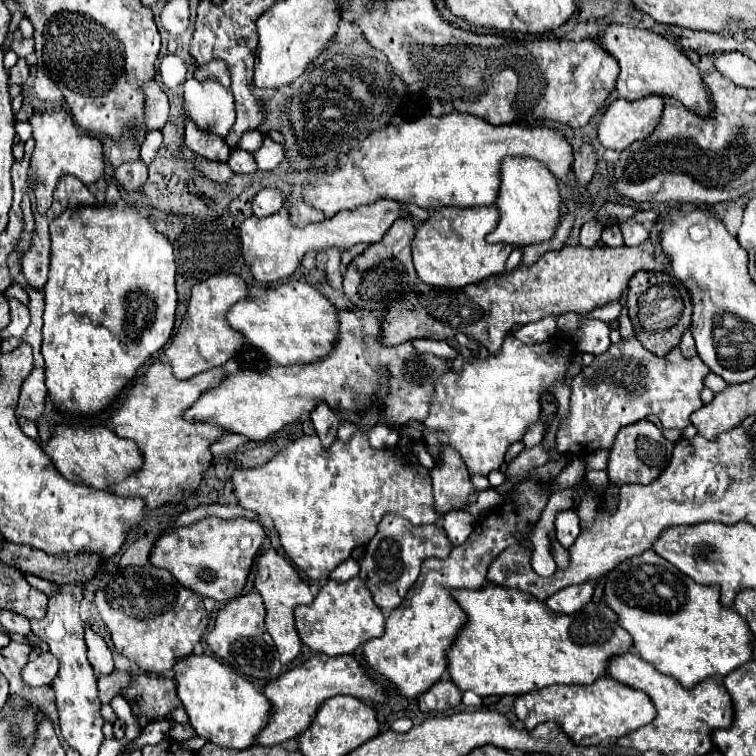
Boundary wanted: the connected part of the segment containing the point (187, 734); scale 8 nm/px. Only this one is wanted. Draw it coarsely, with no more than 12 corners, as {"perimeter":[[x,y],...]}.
{"perimeter":[[170,720],[172,740],[192,740],[196,732],[188,722]]}

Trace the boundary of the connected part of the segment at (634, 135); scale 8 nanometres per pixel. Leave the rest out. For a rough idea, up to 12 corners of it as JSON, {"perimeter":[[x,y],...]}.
{"perimeter":[[656,94],[616,98],[602,114],[598,140],[624,150],[658,126],[664,102]]}

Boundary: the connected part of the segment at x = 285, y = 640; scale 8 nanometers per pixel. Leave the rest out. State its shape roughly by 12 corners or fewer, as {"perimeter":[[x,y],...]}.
{"perimeter":[[274,548],[258,556],[254,588],[280,662],[300,654],[294,608],[312,594]]}

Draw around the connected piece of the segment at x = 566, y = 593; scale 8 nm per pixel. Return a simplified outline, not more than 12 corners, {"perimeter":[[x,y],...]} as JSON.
{"perimeter":[[594,584],[568,586],[546,600],[558,614],[574,614],[592,600]]}

